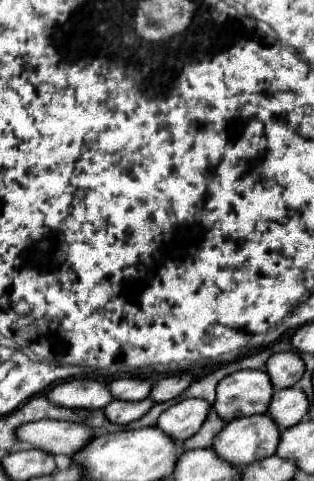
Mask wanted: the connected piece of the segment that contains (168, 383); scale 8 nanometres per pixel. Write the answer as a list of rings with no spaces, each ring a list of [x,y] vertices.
[[[178,374],[178,376],[168,376],[168,378],[162,378],[158,380],[154,386],[152,386],[152,392],[150,392],[150,400],[154,402],[166,402],[166,400],[172,400],[176,396],[180,396],[192,382],[194,378],[190,374]]]

